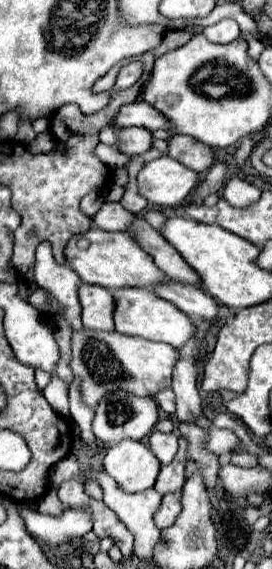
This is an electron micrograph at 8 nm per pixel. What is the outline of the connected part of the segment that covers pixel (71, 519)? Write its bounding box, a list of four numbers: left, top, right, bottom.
[17,505,93,545]

